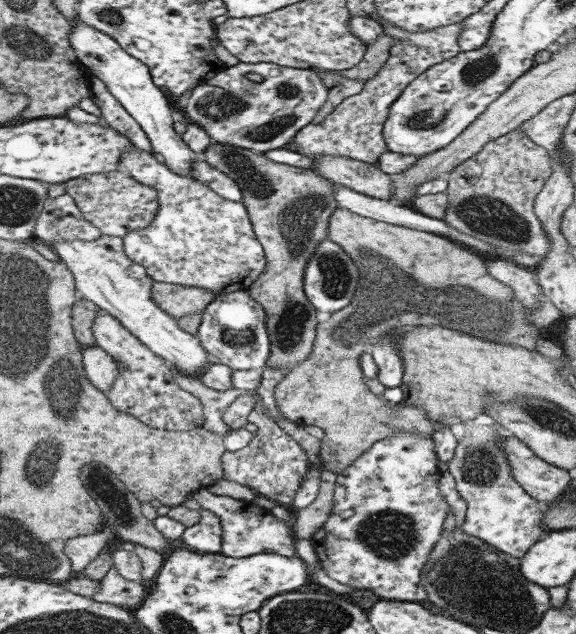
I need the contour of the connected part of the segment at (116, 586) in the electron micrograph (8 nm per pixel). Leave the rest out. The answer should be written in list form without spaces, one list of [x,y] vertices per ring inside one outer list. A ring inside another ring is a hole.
[[[114,567],[99,581],[101,588],[98,593],[94,593],[92,600],[105,602],[122,608],[132,609],[144,602],[149,586],[137,581],[127,580],[118,573]]]

